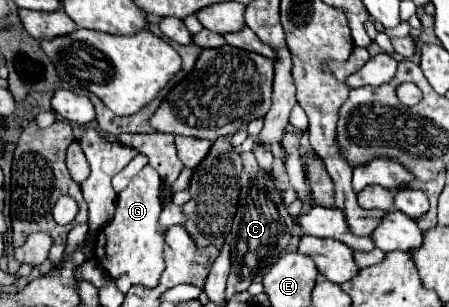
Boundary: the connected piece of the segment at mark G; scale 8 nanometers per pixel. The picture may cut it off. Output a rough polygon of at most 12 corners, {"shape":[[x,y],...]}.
{"shape":[[158,172],[118,194],[94,258],[154,288],[164,270]]}

